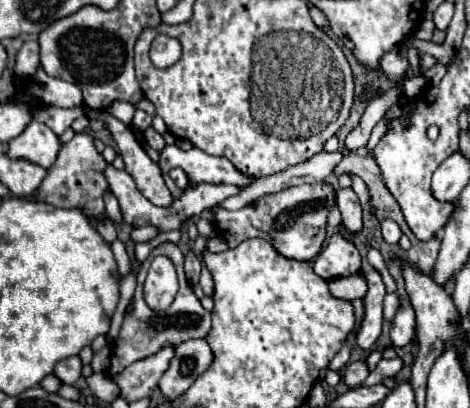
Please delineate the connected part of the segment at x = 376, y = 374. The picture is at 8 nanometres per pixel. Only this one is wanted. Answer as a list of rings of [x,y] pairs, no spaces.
[[[394,358],[394,360],[380,360],[380,364],[370,372],[370,376],[362,382],[364,386],[374,386],[374,384],[382,384],[386,378],[398,374],[402,368],[402,360]]]

